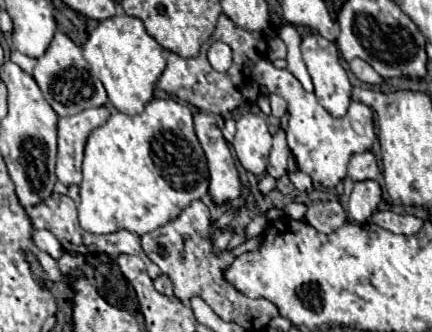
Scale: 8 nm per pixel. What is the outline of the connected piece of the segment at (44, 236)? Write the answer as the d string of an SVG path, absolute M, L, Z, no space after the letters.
M38 229L38 231L34 231L34 243L36 243L42 251L50 253L54 259L60 259L60 255L62 255L62 247L60 247L58 239L56 239L50 231L46 231L46 229Z

